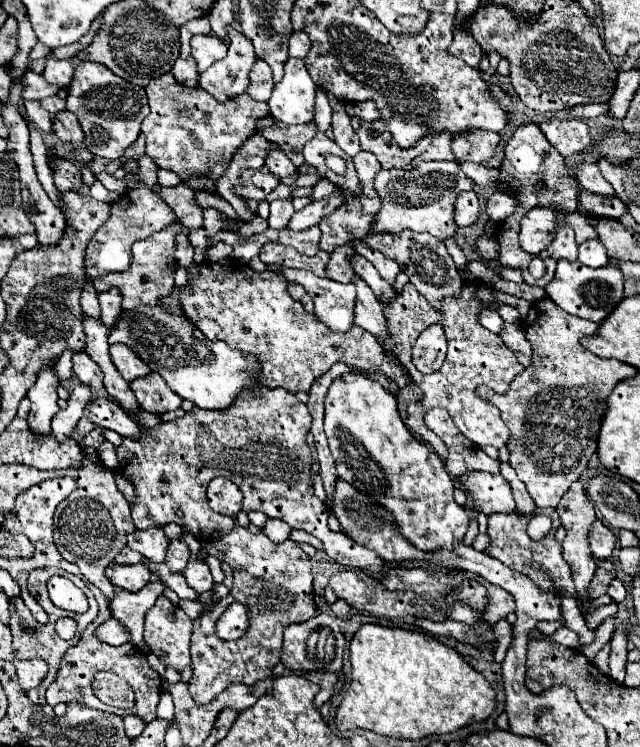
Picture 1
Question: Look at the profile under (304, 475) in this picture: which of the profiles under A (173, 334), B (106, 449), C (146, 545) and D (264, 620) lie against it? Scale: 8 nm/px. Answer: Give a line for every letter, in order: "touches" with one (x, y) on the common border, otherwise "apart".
A: touches (231, 405)
B: touches (117, 457)
C: touches (149, 527)
D: touches (221, 513)

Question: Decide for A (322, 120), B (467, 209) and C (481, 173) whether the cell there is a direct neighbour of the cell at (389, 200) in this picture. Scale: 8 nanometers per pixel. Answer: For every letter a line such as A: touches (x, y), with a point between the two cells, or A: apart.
A: apart
B: touches (454, 204)
C: touches (465, 173)

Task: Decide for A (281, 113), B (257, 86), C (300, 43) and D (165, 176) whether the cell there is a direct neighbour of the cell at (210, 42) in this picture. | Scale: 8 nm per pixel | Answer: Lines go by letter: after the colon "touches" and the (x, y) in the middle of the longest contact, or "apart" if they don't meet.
A: apart
B: apart
C: apart
D: apart

